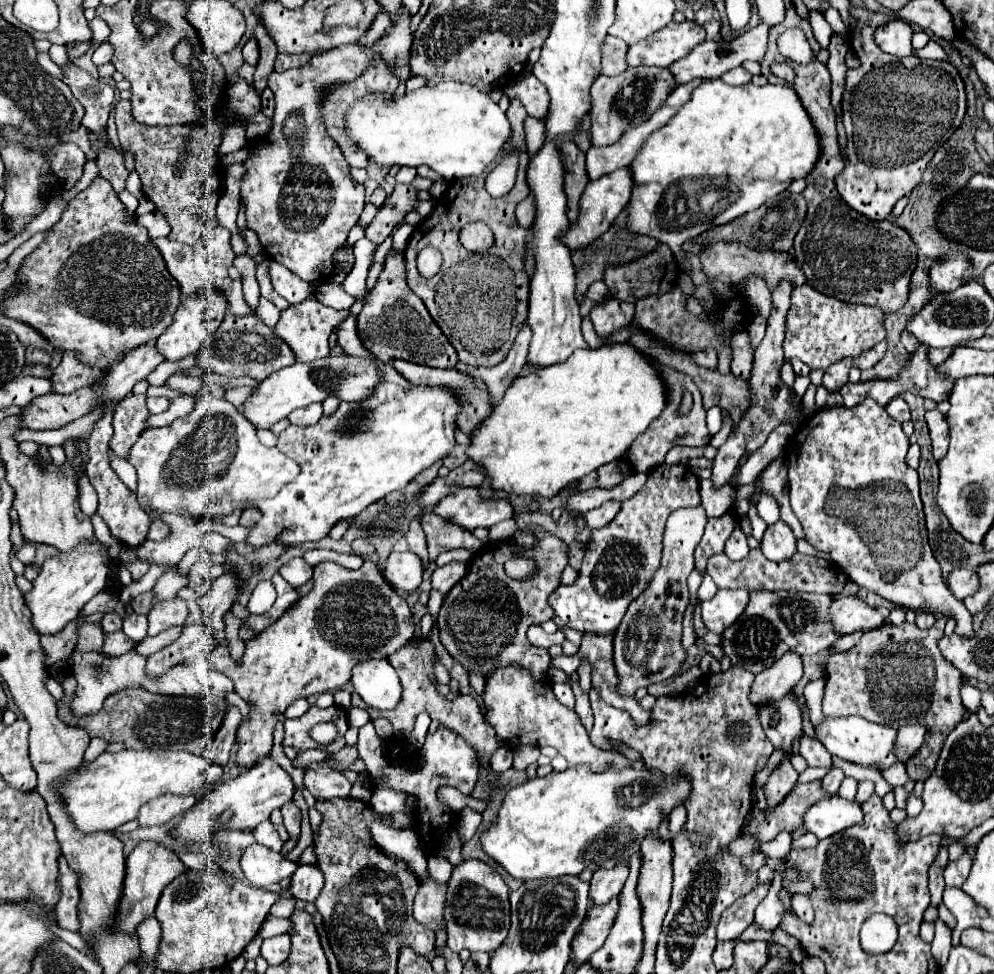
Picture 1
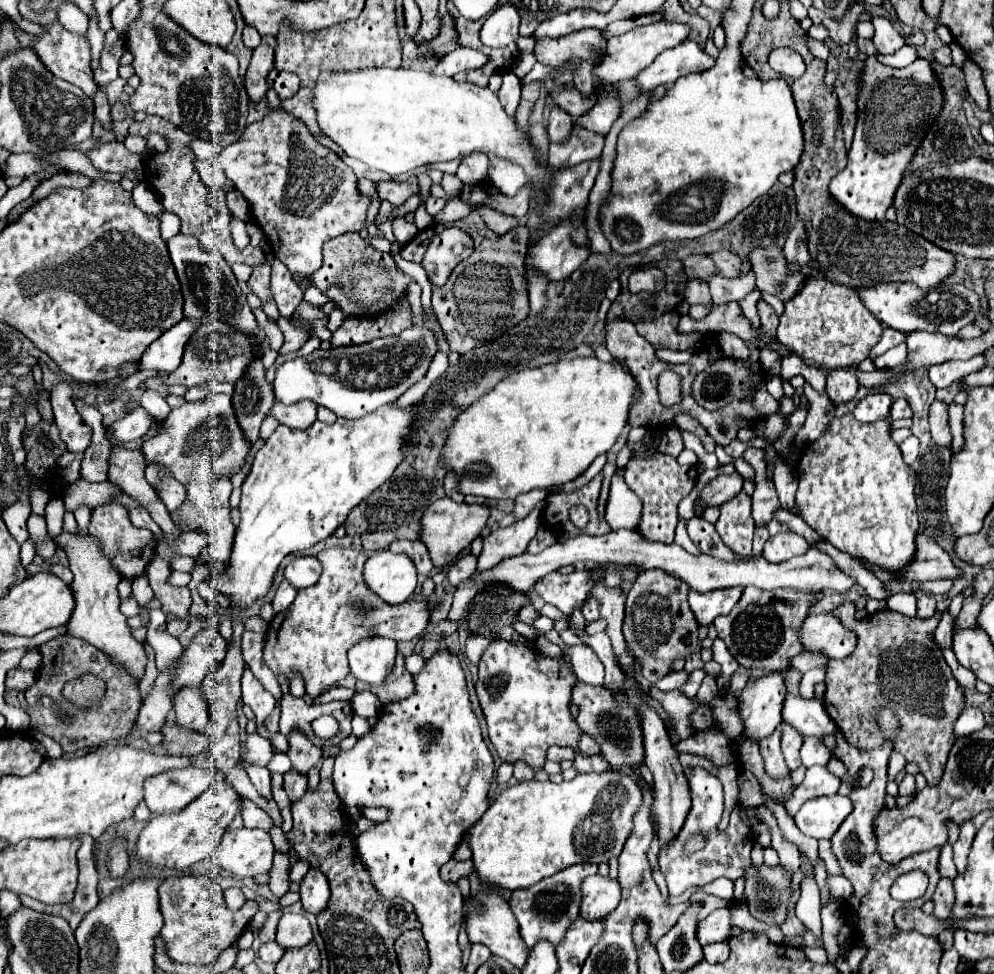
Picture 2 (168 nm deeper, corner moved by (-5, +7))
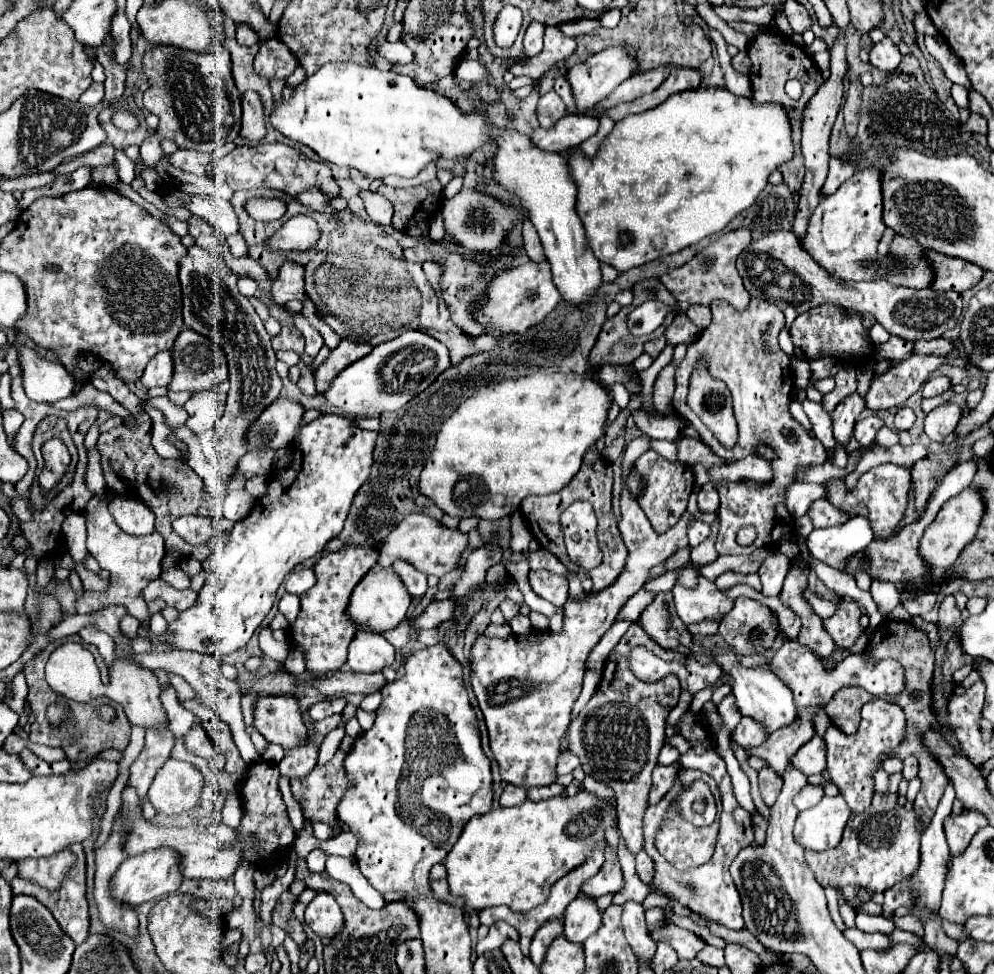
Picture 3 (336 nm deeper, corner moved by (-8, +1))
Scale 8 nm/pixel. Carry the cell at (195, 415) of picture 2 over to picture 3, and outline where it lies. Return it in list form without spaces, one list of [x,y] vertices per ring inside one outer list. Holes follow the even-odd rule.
[[[198,391],[192,395],[192,399],[184,405],[188,411],[186,427],[192,429],[196,435],[202,435],[208,431],[208,425],[222,417],[226,405],[226,393],[220,391]]]

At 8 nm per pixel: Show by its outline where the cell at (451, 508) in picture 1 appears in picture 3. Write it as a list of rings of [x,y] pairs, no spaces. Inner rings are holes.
[[[418,513],[418,515],[408,515],[384,539],[384,547],[380,549],[378,563],[382,567],[388,567],[396,559],[406,559],[414,567],[418,567],[418,571],[424,571],[426,575],[436,575],[438,579],[442,579],[444,575],[452,573],[460,567],[460,559],[466,549],[468,549],[468,533],[462,533],[460,529],[448,529],[440,521],[436,521],[424,513]]]

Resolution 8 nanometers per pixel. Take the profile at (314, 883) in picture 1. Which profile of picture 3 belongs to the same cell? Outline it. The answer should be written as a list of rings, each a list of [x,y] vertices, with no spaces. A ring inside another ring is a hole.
[[[318,891],[306,907],[306,923],[320,937],[332,937],[342,929],[344,917],[334,897],[326,895],[326,891]]]

